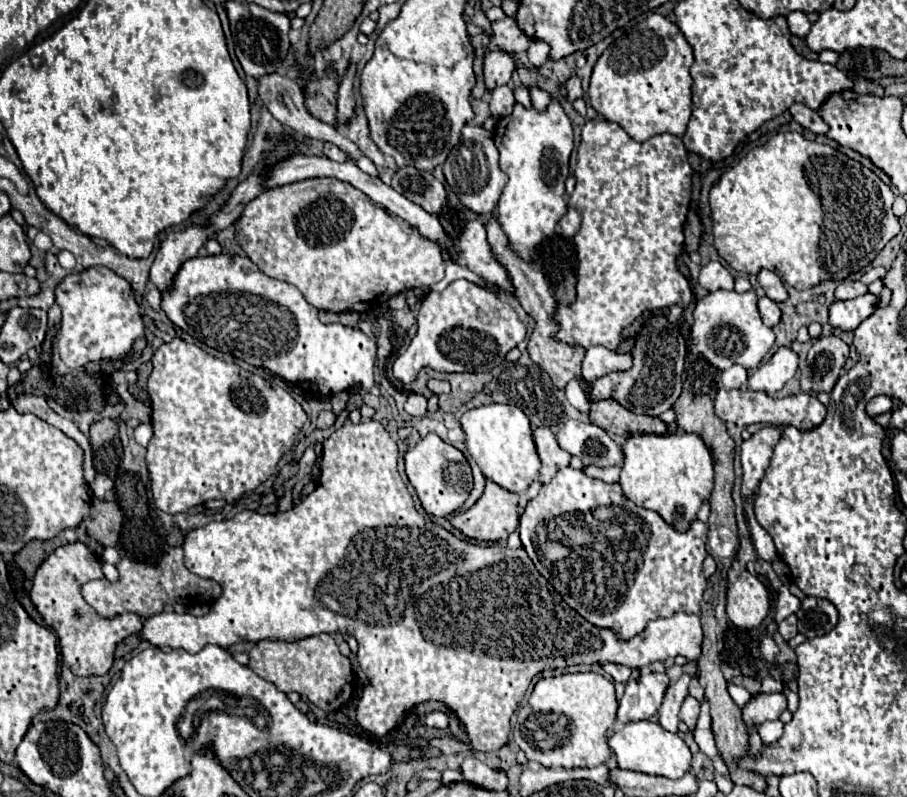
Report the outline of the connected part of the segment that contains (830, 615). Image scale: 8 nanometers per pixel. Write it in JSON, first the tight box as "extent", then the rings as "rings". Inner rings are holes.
{"extent":[796,597,838,637],"rings":[[[806,597],[796,611],[798,617],[798,631],[806,637],[820,637],[830,633],[838,625],[838,611],[836,607],[826,599]]]}

